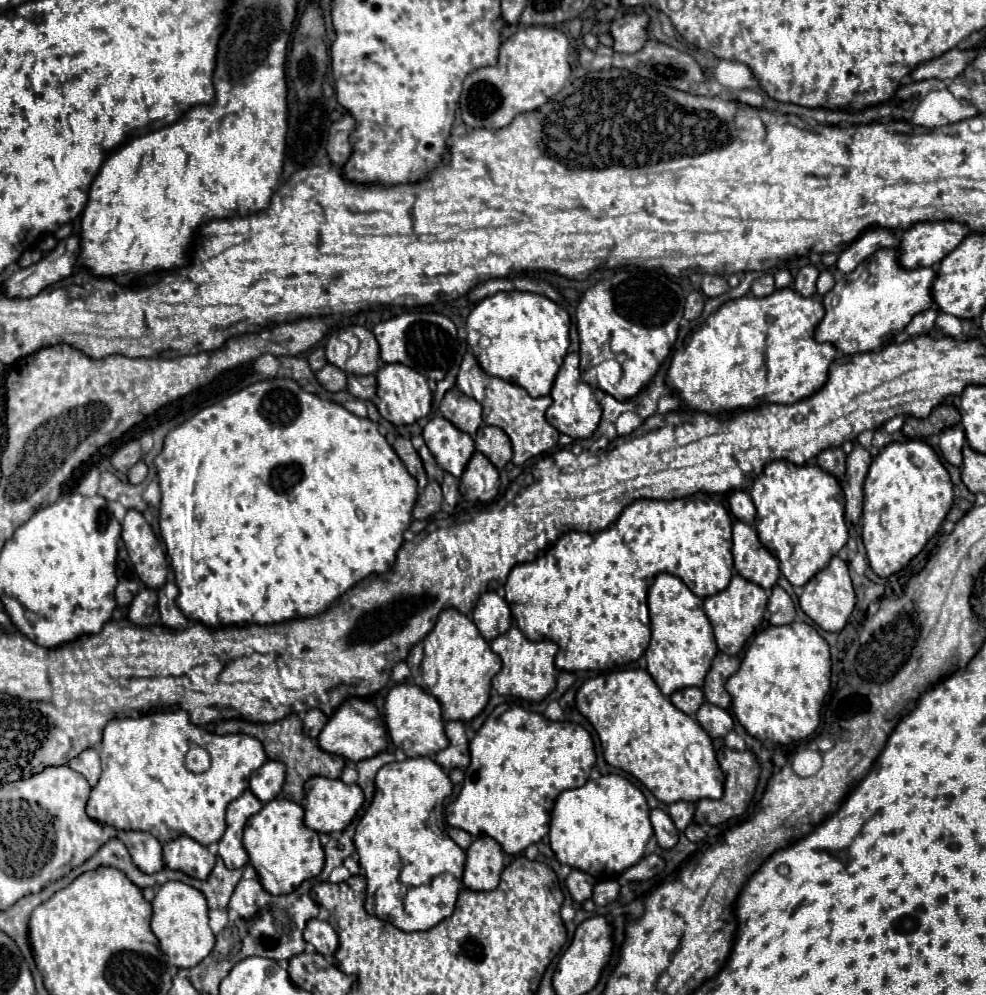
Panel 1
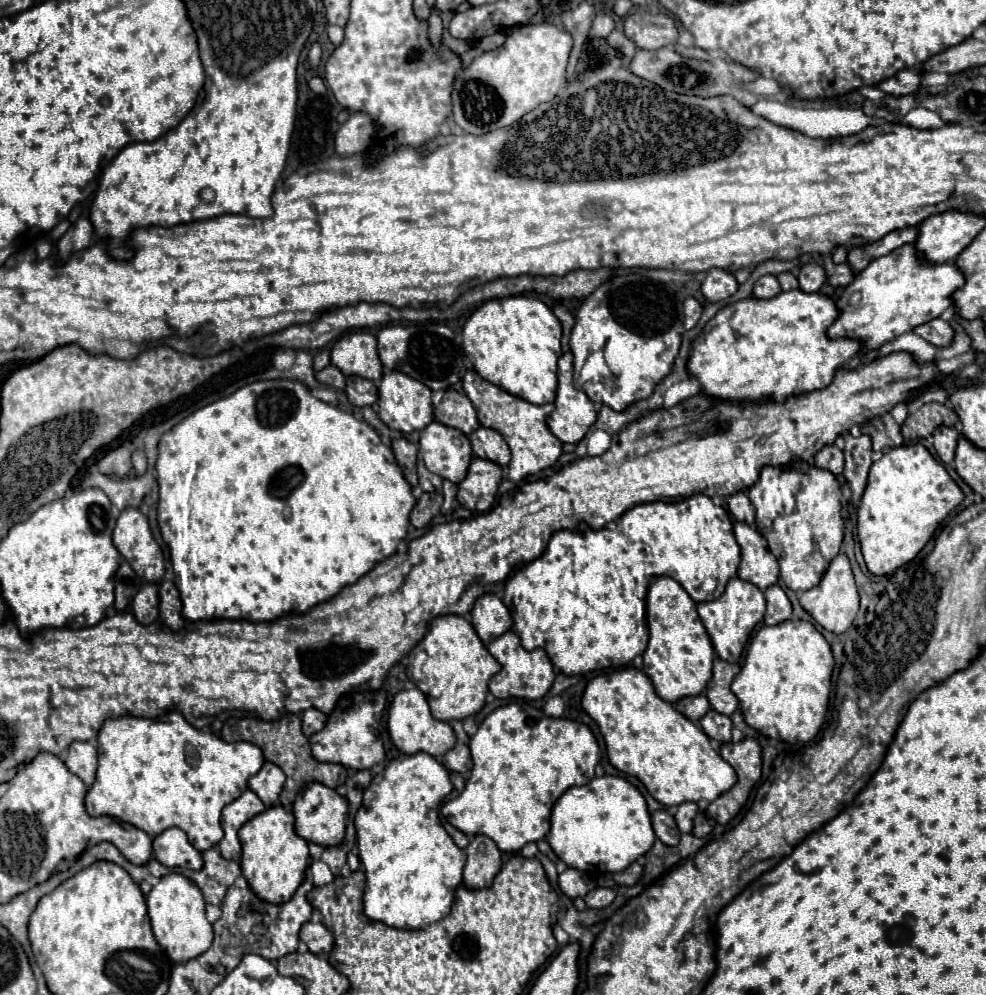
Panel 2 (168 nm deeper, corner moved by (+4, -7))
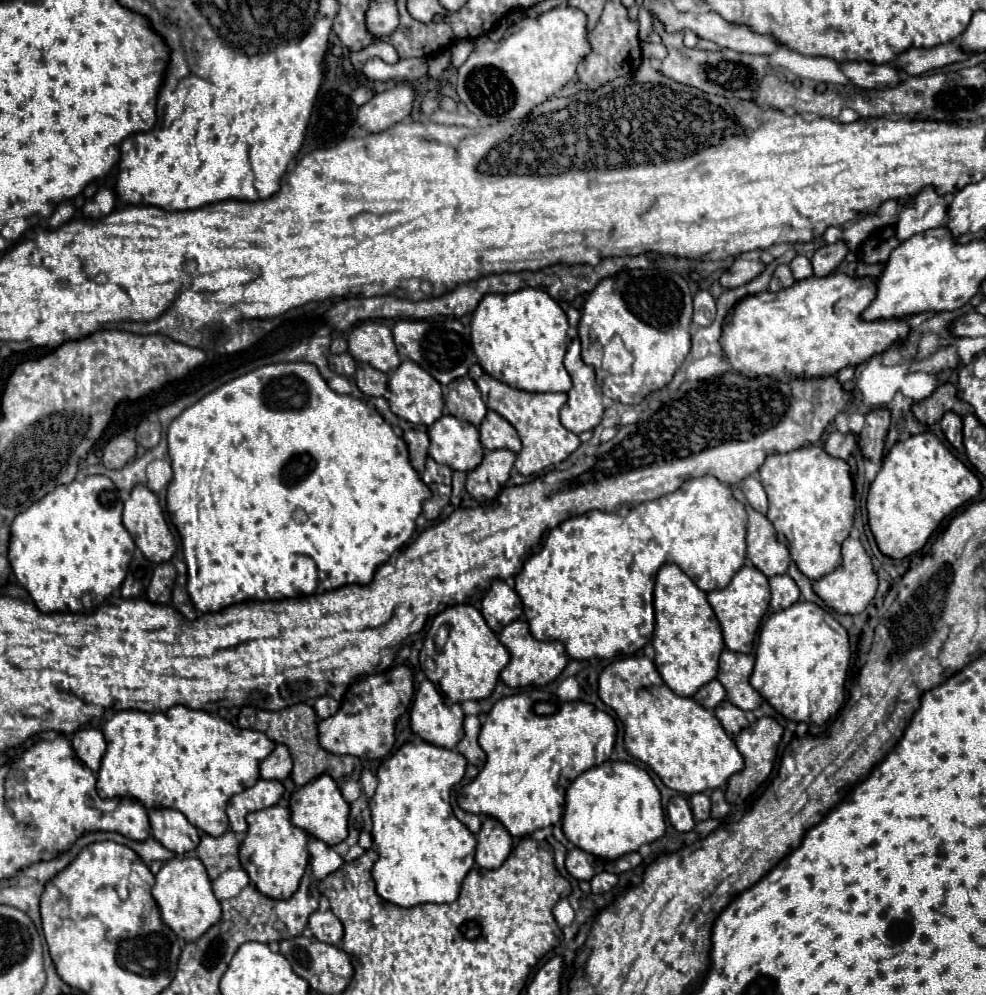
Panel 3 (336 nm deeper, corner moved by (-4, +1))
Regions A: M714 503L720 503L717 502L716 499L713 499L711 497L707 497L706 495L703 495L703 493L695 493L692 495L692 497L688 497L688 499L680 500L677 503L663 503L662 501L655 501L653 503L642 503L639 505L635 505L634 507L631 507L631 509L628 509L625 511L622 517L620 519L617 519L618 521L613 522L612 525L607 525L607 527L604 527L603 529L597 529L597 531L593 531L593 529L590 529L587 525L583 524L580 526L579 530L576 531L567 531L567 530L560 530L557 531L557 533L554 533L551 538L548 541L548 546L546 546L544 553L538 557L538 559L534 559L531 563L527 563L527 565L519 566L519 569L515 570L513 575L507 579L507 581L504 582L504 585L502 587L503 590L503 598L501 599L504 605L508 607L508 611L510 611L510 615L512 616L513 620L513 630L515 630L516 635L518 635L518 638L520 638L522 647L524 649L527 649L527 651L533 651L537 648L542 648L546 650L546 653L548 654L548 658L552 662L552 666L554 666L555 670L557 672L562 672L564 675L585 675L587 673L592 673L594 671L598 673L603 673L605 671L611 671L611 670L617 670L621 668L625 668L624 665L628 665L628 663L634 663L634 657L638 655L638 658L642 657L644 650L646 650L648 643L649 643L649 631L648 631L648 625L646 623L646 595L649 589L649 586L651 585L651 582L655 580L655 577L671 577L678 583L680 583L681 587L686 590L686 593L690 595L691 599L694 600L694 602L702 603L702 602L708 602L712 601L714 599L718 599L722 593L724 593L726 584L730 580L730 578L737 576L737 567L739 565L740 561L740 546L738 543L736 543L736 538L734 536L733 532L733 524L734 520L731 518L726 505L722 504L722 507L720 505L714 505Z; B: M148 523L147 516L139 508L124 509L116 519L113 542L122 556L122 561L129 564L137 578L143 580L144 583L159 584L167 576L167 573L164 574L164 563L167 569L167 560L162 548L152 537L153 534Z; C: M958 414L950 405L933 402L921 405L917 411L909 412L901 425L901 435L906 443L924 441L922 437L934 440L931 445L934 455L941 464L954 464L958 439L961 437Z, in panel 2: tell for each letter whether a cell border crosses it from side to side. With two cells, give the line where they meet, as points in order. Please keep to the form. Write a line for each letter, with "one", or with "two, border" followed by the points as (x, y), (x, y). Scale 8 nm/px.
A: one
B: one
C: two, border (957, 427), (938, 426), (933, 431), (931, 438)

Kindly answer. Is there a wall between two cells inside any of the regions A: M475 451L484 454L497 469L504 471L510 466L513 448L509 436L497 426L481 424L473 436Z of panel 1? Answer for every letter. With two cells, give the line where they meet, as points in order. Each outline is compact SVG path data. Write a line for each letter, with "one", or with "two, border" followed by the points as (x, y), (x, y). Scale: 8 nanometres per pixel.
A: one

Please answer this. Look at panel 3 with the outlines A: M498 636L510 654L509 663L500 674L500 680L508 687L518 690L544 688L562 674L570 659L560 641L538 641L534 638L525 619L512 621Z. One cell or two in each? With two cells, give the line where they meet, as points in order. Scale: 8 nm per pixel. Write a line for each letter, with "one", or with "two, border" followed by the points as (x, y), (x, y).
A: one

